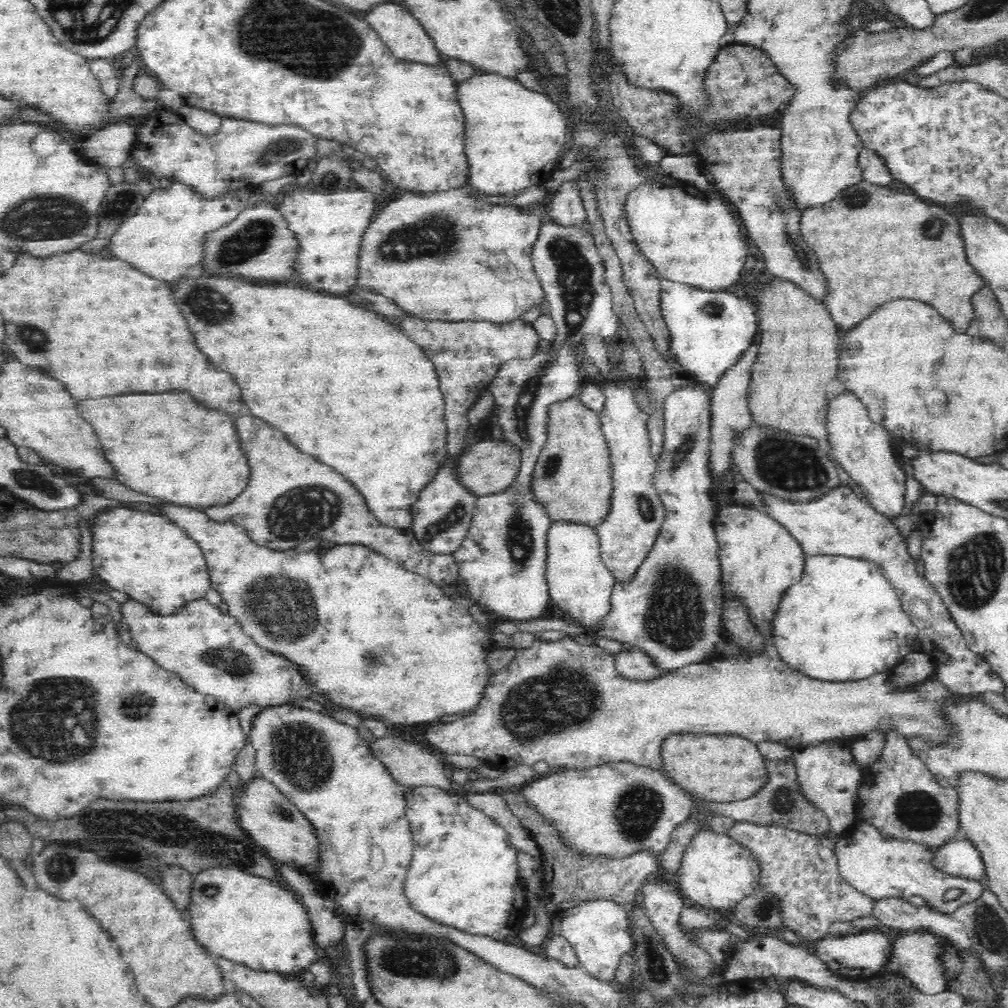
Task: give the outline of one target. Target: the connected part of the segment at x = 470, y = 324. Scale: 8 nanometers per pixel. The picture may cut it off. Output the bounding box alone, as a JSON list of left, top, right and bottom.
[397,315,542,459]

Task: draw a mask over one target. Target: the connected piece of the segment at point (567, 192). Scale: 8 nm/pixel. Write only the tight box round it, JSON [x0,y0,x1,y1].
[547,182,591,231]

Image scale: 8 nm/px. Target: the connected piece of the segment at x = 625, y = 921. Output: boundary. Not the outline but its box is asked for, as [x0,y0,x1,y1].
[551,900,636,983]

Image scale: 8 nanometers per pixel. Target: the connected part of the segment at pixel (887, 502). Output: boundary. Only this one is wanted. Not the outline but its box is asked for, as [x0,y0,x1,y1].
[826,394,906,520]

